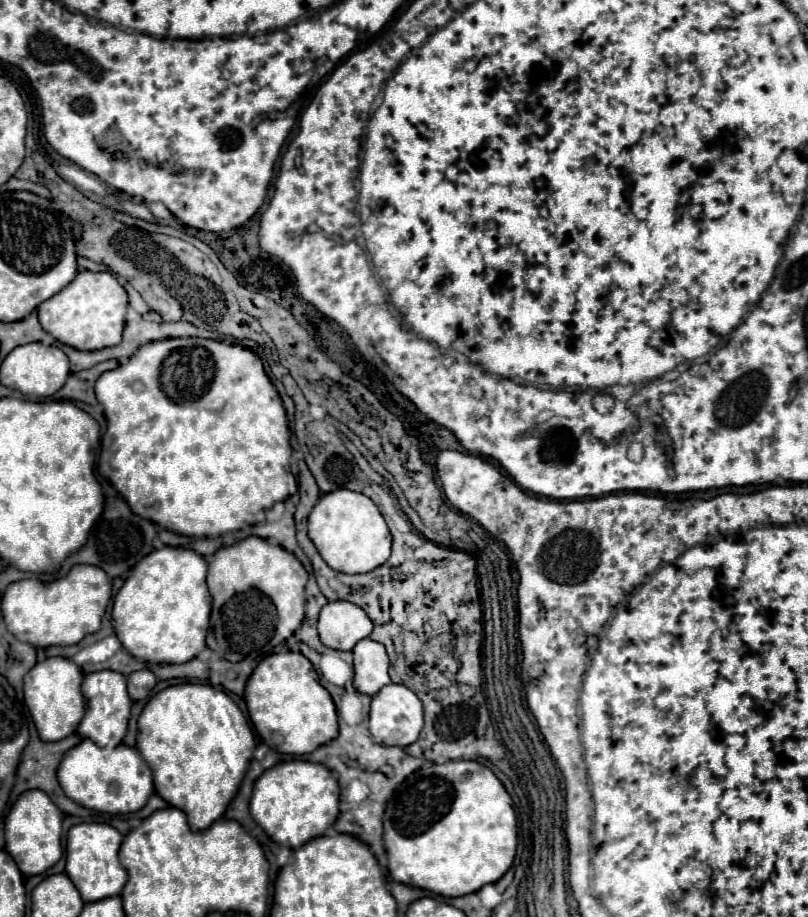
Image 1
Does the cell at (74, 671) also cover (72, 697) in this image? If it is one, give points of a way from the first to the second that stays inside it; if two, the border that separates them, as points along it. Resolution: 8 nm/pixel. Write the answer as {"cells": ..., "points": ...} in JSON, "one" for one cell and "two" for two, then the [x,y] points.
{"cells":"one","points":[[71,685]]}

